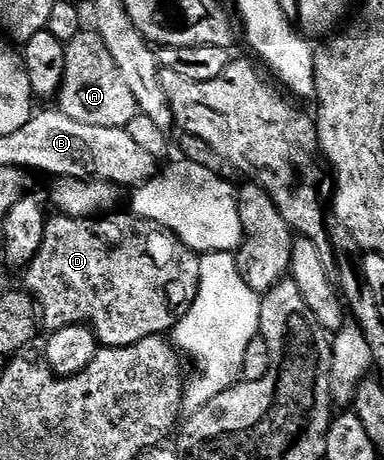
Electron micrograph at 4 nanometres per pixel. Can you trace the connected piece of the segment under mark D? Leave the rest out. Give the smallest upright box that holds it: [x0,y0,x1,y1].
[22,214,201,348]

